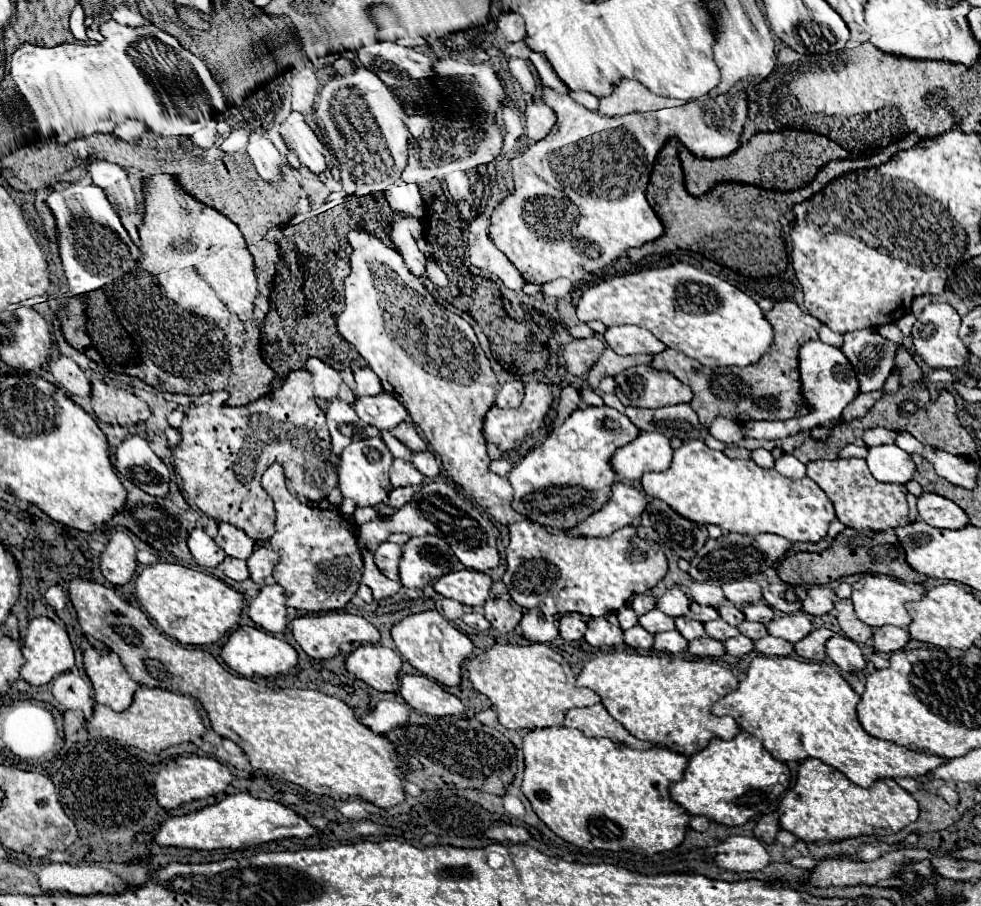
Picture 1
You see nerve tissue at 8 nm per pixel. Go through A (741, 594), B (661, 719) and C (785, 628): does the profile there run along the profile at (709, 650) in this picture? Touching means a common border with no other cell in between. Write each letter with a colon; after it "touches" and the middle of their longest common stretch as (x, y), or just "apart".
A: apart
B: touches (704, 658)
C: apart

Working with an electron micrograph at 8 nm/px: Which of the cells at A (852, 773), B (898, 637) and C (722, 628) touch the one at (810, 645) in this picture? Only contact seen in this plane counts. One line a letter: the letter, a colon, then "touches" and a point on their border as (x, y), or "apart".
A: touches (809, 661)
B: apart
C: apart

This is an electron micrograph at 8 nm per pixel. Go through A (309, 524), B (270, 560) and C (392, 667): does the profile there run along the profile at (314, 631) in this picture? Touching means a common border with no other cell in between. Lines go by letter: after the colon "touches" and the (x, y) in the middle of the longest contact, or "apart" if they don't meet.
A: touches (327, 611)
B: apart
C: touches (365, 643)

